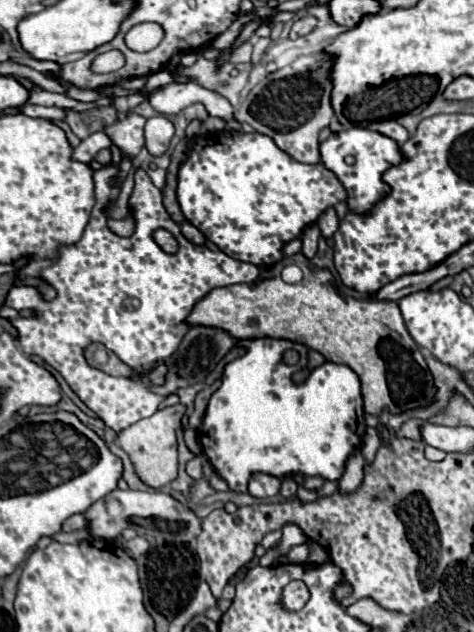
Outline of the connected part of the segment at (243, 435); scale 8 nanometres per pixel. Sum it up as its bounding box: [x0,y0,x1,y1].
[200,338,364,492]

